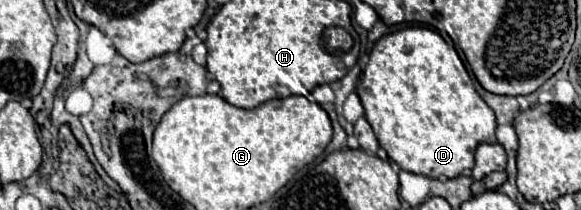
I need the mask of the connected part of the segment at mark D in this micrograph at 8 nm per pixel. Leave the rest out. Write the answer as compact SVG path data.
M407 27L383 35L369 55L357 93L365 107L365 119L373 127L379 145L403 171L431 179L453 179L473 169L473 155L479 143L497 143L495 113L475 91L475 85L455 47L445 43L445 39L433 29Z

